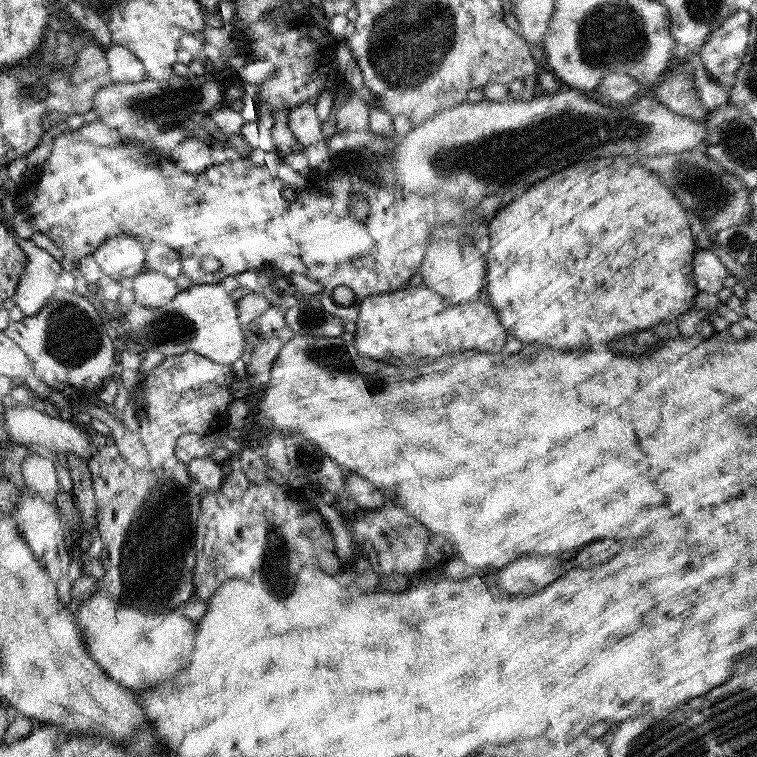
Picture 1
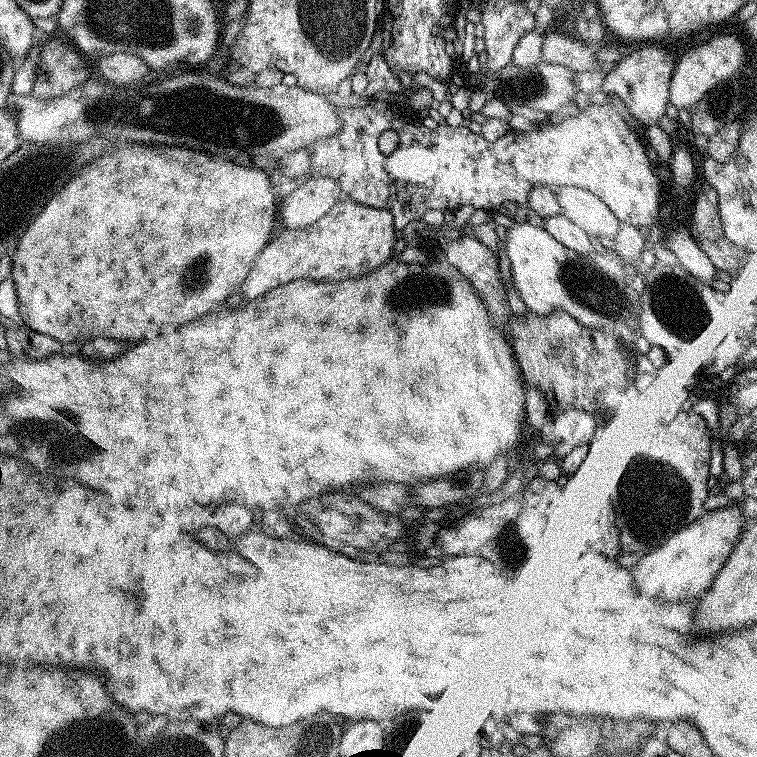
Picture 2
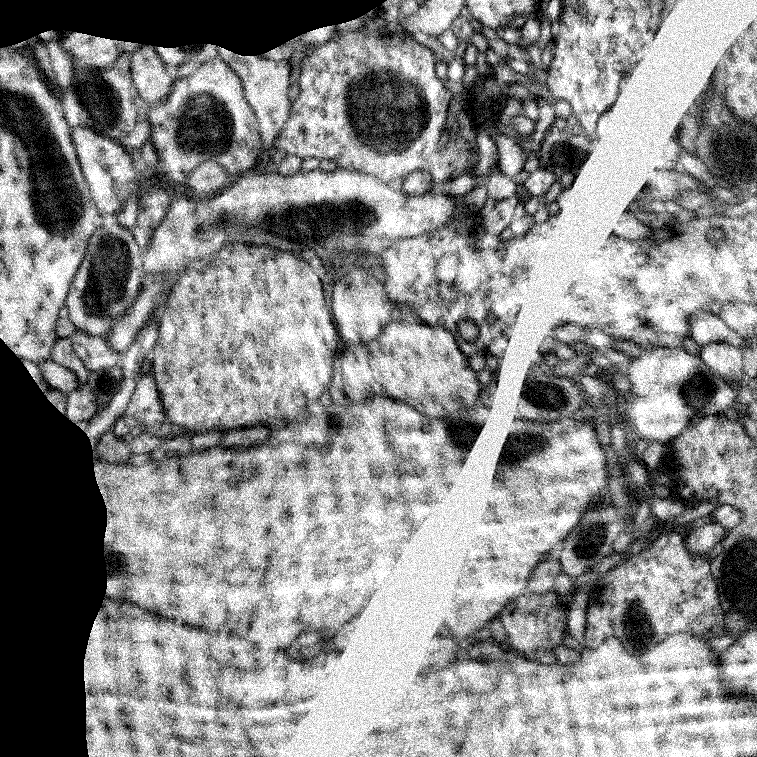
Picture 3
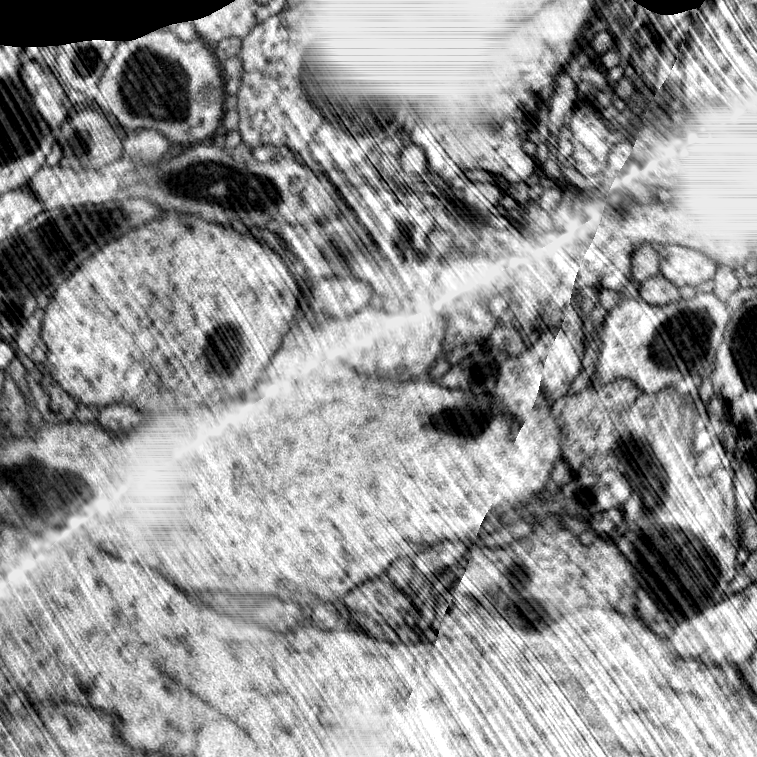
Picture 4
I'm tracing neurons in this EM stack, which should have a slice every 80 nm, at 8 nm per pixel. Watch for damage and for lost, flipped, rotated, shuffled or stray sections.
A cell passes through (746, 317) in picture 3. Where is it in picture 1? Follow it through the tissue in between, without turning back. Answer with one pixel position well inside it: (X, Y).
(120, 258)

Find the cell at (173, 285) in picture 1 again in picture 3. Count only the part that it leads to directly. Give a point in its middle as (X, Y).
(726, 359)

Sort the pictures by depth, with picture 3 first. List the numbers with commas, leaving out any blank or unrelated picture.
3, 1, 2, 4

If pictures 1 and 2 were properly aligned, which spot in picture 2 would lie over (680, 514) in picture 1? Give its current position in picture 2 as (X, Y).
(158, 514)

